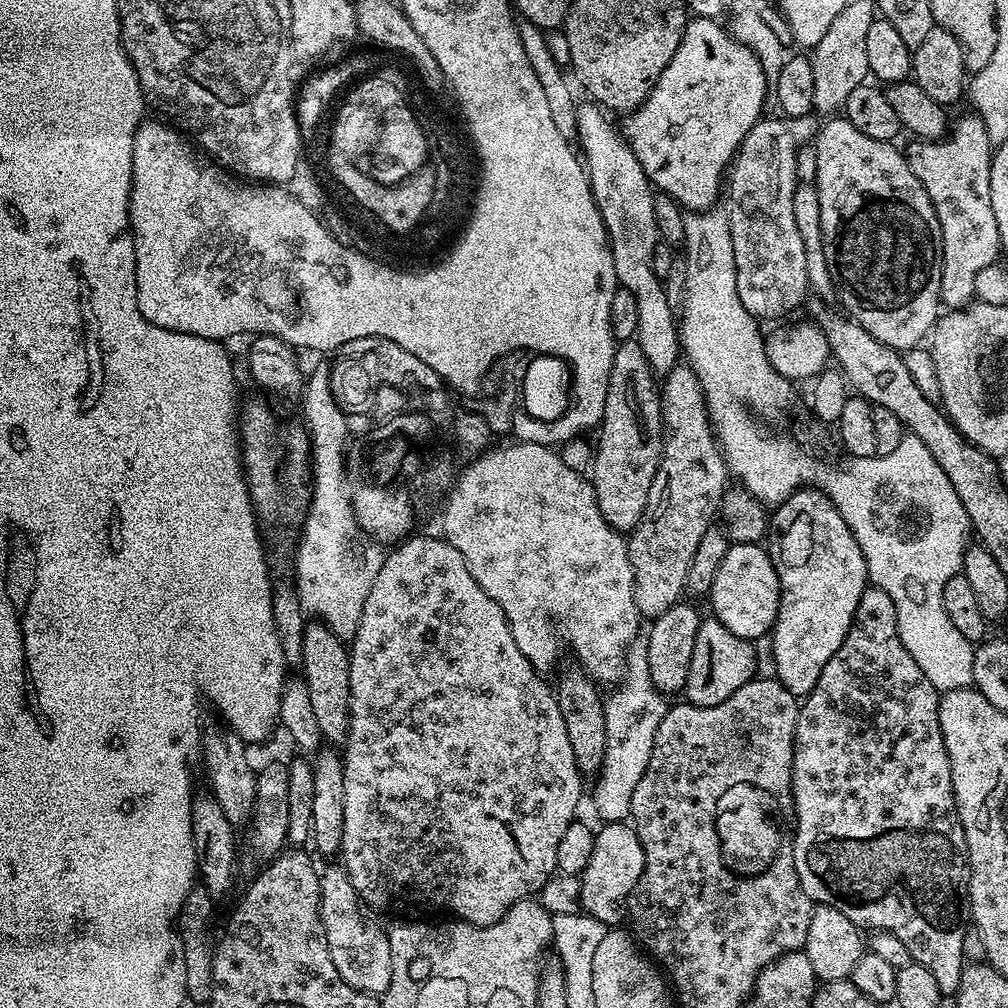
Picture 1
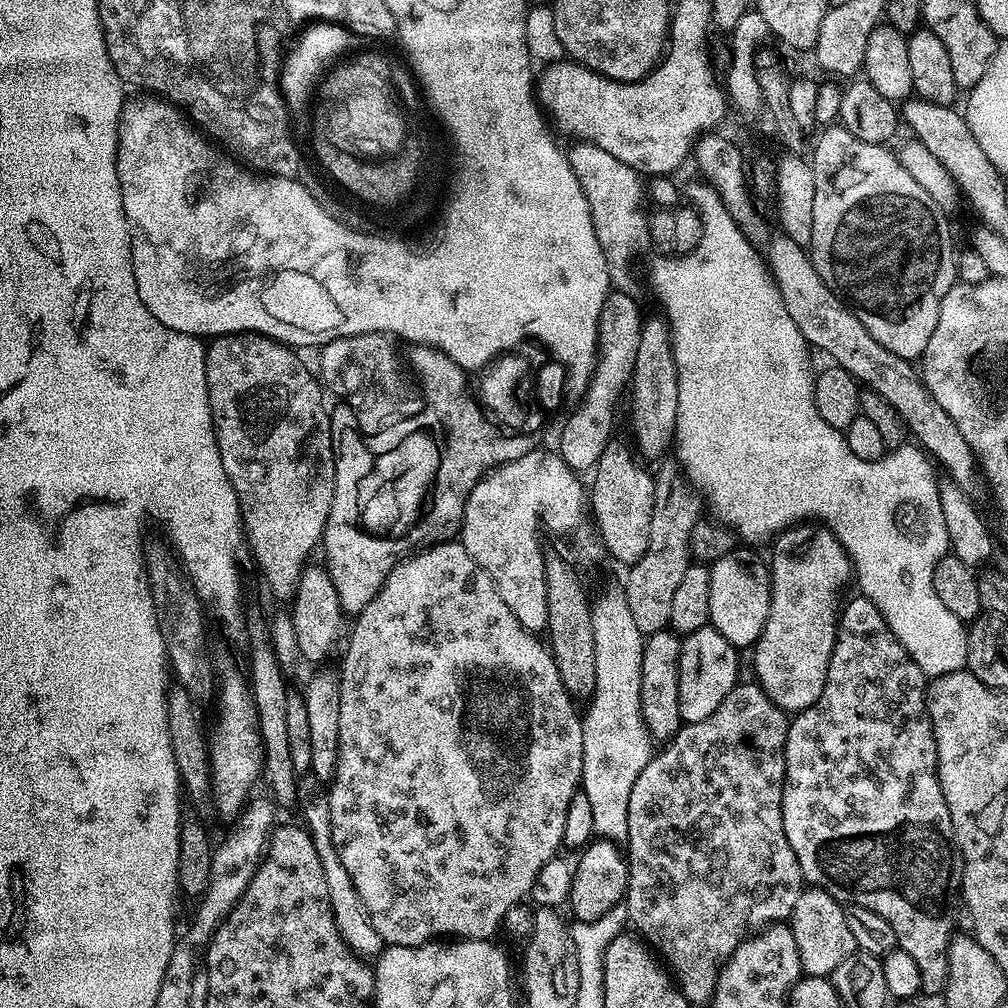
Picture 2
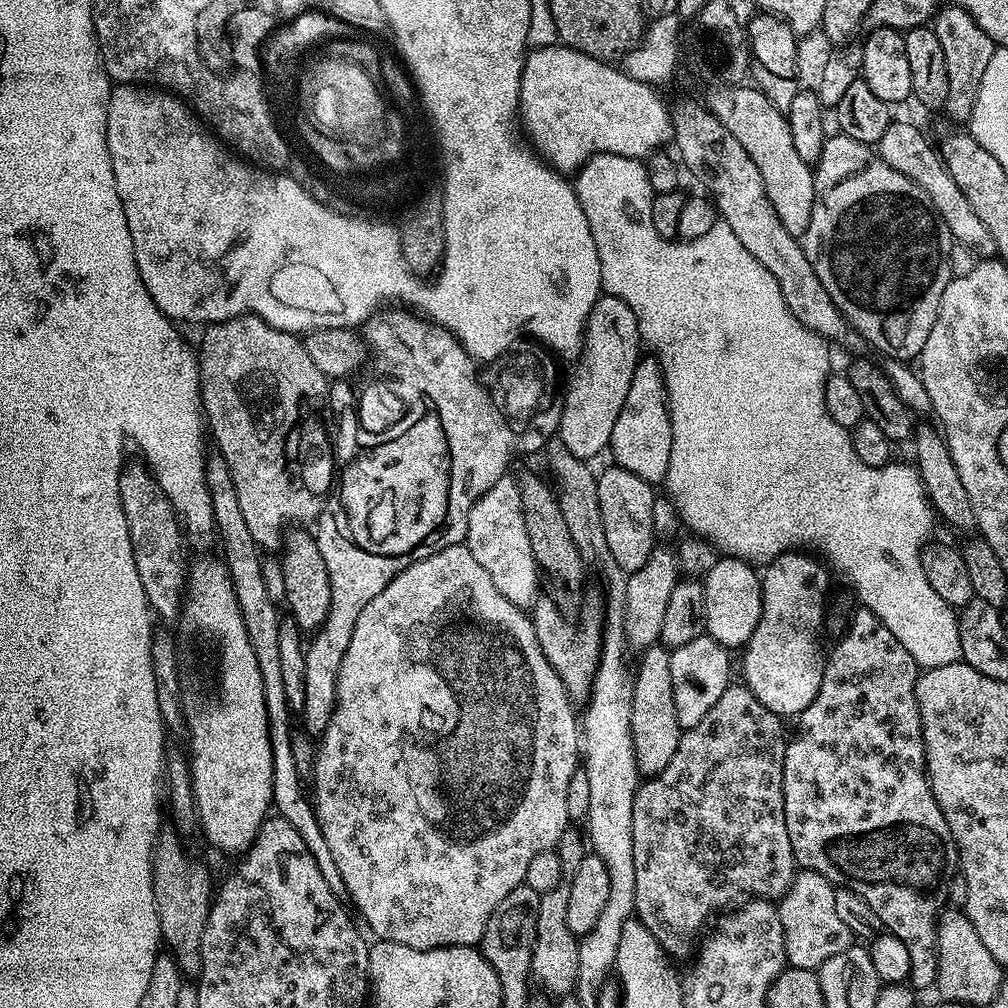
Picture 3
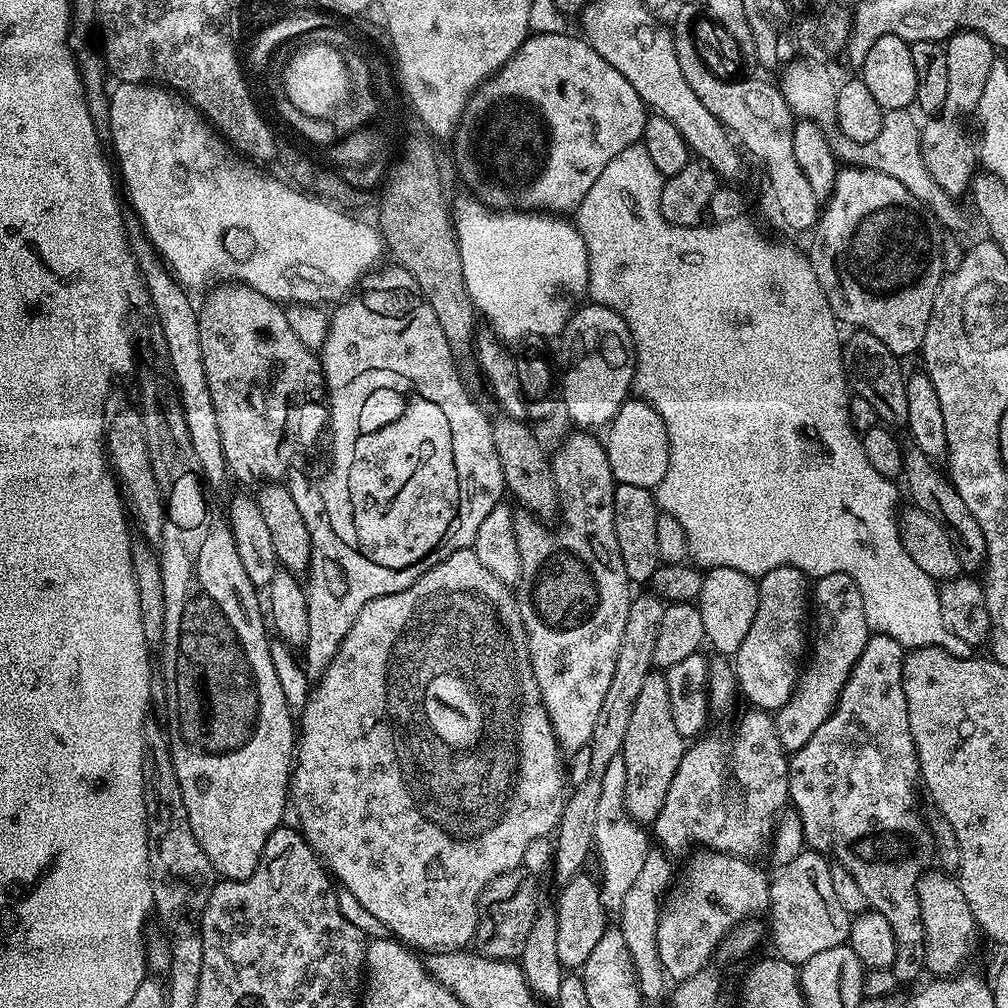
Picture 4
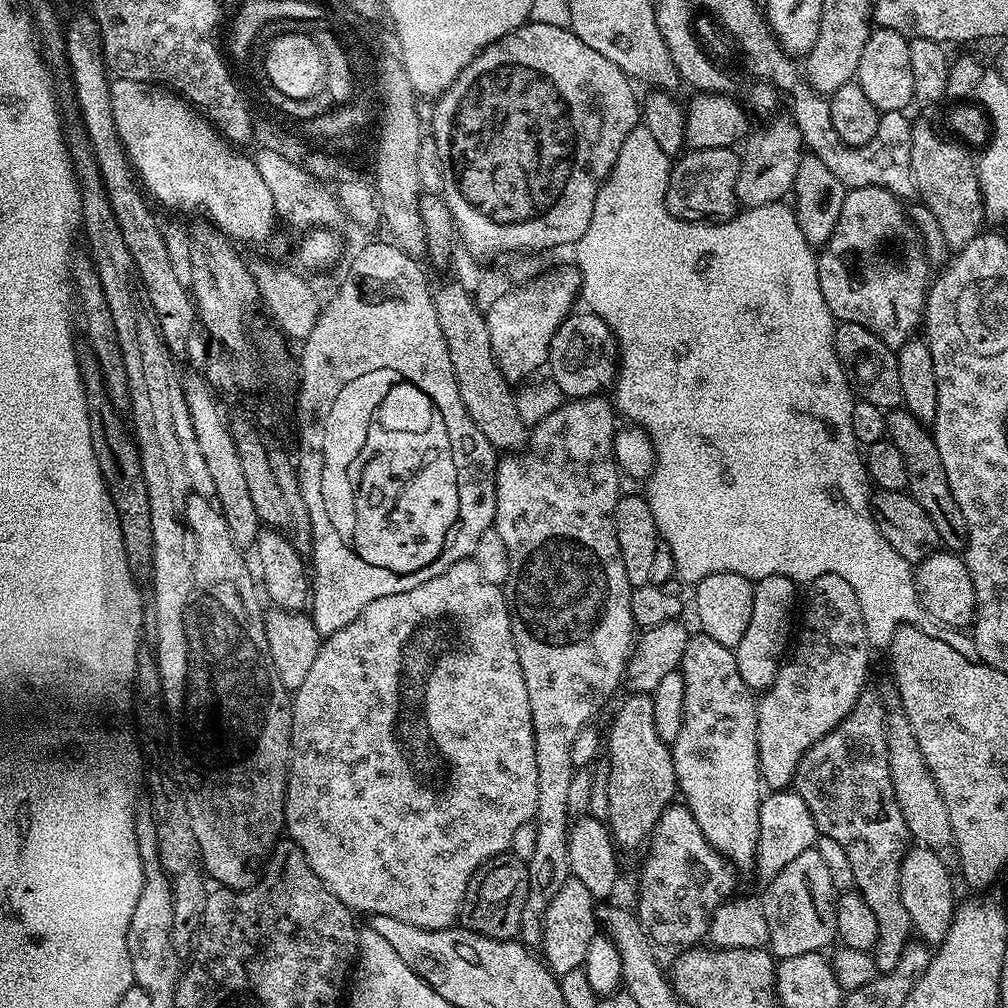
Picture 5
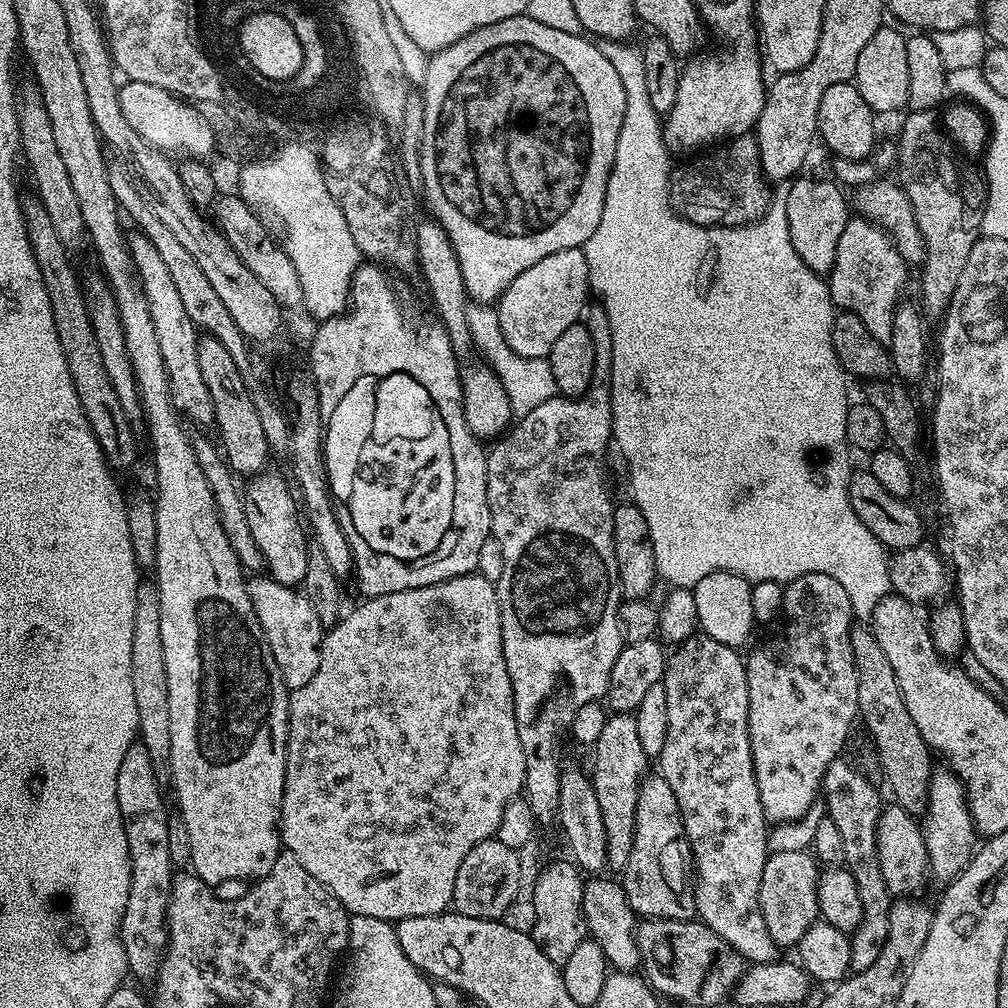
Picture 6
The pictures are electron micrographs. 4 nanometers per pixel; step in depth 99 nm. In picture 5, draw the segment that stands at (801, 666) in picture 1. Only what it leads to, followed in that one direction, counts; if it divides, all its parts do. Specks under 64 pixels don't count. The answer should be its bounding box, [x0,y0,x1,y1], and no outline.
[734,576,798,690]

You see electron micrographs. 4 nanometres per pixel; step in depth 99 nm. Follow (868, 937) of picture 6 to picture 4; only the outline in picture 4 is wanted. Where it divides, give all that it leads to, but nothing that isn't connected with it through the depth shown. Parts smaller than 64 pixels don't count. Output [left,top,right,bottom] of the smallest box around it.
[788,634,936,986]

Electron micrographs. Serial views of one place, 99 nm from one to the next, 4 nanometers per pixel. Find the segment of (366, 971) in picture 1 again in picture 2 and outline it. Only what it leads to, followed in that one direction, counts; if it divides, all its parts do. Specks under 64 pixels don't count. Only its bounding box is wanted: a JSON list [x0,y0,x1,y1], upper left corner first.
[297,774,384,960]

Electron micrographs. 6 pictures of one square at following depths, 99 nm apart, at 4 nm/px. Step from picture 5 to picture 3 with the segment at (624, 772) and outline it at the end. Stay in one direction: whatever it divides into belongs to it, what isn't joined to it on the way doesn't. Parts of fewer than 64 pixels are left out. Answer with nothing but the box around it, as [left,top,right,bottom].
[632,642,681,777]

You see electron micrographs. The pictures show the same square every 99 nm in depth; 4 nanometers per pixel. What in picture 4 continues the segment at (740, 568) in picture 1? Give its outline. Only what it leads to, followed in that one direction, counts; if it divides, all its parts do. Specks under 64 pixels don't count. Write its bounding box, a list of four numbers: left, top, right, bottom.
[698,568,758,658]

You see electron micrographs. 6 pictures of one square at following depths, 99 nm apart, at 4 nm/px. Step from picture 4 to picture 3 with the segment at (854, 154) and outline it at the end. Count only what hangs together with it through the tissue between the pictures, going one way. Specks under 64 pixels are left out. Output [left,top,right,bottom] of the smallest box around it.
[878,119,997,258]

